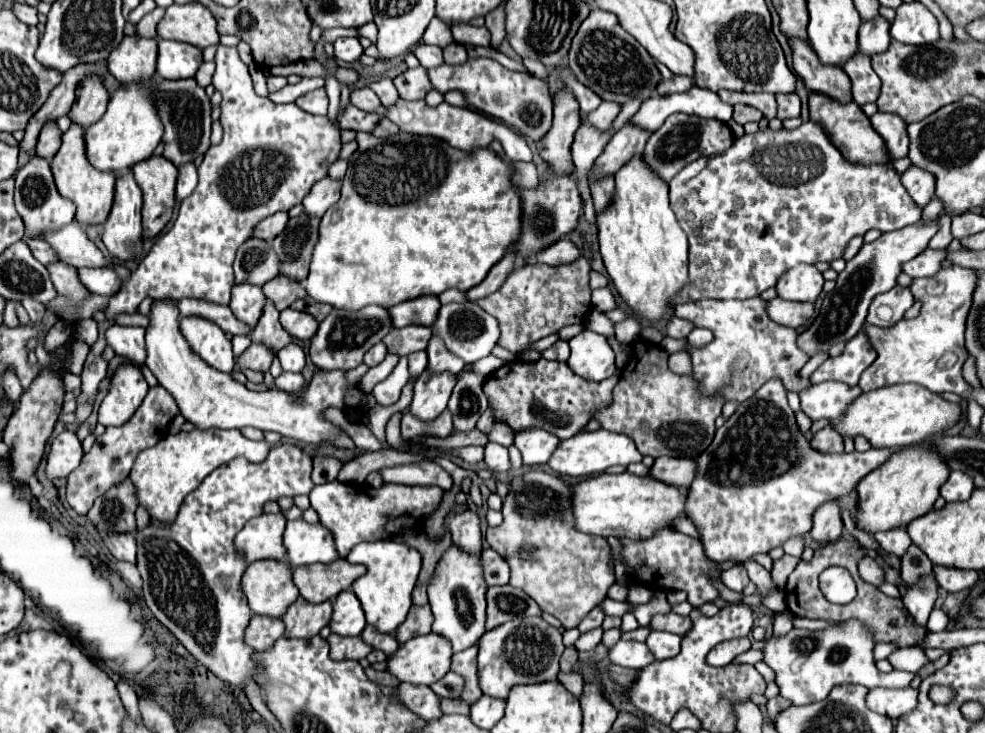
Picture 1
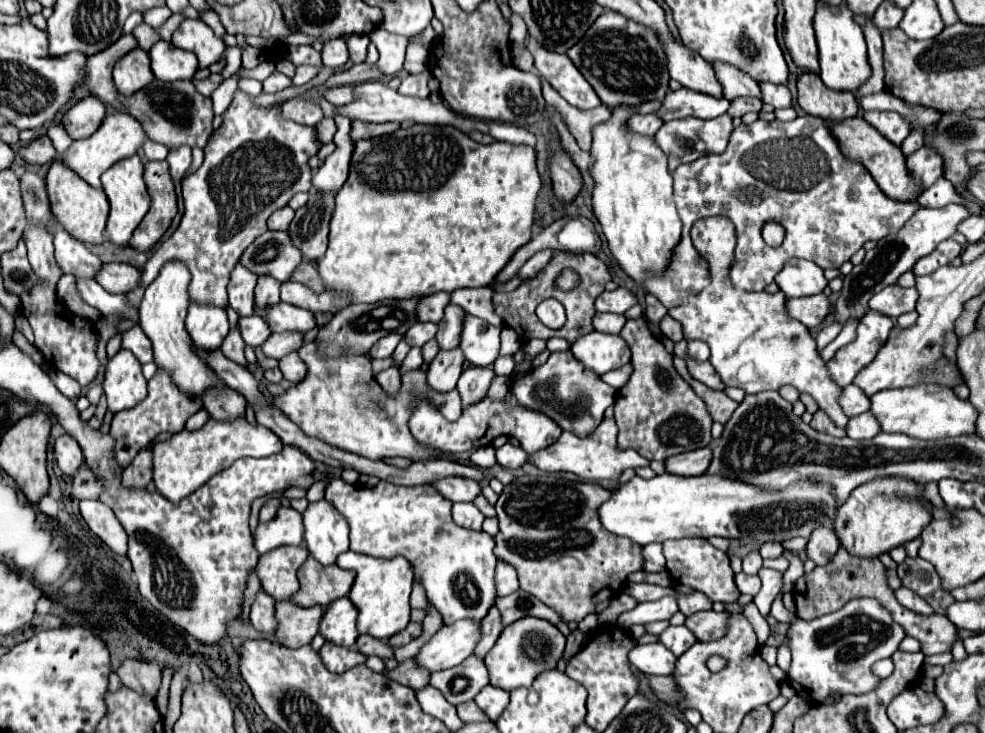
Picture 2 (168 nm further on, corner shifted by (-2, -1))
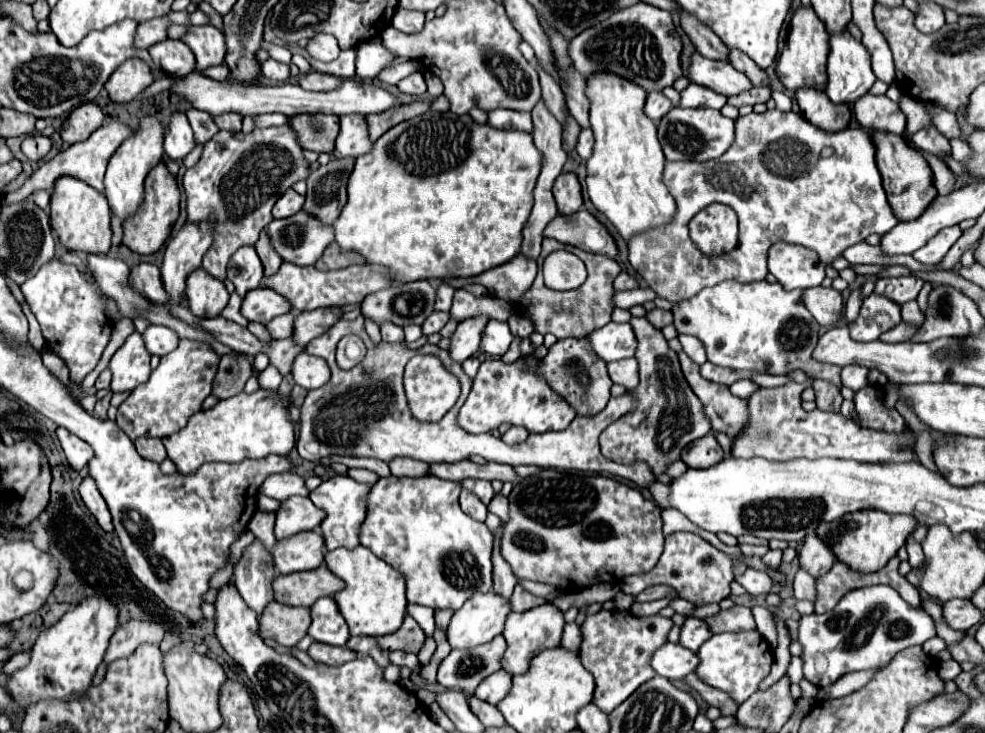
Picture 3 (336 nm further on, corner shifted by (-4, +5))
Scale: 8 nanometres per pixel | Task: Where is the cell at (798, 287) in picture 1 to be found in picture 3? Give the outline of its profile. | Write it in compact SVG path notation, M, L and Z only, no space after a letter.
M774 243L768 251L768 269L786 291L818 287L824 281L824 263L802 245Z

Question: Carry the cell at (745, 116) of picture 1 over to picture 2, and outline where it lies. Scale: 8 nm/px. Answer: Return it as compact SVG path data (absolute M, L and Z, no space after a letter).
M736 97L736 99L730 101L728 115L730 117L742 117L748 111L758 113L760 109L762 109L762 101L760 99L756 99L756 97Z

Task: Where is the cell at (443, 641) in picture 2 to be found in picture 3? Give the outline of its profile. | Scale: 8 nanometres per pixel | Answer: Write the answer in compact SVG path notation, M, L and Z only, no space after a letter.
M476 593L452 615L448 643L452 649L470 649L502 633L510 603L496 593Z

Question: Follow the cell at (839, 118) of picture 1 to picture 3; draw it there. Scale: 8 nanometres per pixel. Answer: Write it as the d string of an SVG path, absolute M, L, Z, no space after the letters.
M870 131L874 147L876 147L876 165L882 175L882 183L888 195L888 203L892 205L896 217L900 221L916 219L922 215L926 205L932 203L932 199L938 195L936 187L932 183L932 169L928 161L922 157L920 151L912 149L904 137L900 135L886 135L886 131Z

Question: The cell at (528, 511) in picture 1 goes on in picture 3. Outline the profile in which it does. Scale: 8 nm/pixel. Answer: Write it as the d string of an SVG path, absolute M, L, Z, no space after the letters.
M542 469L514 483L508 501L510 519L504 523L500 551L520 579L548 583L560 591L580 591L650 571L662 555L660 509L616 479Z

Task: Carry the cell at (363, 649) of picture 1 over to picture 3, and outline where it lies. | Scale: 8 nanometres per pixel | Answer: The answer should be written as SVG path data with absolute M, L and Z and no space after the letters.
M312 643L308 649L308 655L314 661L326 663L326 665L344 665L358 657L348 647L334 647L334 645L326 645L326 643Z

